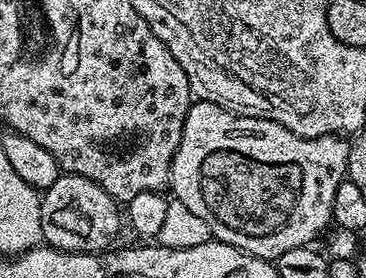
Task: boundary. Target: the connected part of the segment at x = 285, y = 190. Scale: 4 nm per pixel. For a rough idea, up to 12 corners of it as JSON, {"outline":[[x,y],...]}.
{"outline":[[192,101],[169,190],[277,260],[332,225],[349,142]]}

